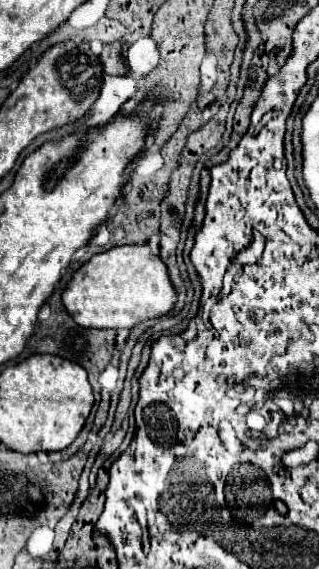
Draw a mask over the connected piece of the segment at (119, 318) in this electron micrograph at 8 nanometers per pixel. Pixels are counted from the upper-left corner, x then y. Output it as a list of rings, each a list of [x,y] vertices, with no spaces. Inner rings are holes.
[[[148,244],[142,246],[116,246],[102,254],[92,256],[68,282],[68,288],[62,292],[62,302],[72,318],[84,328],[134,328],[140,322],[160,318],[176,306],[176,290],[170,282],[168,268],[160,256],[154,256]]]

